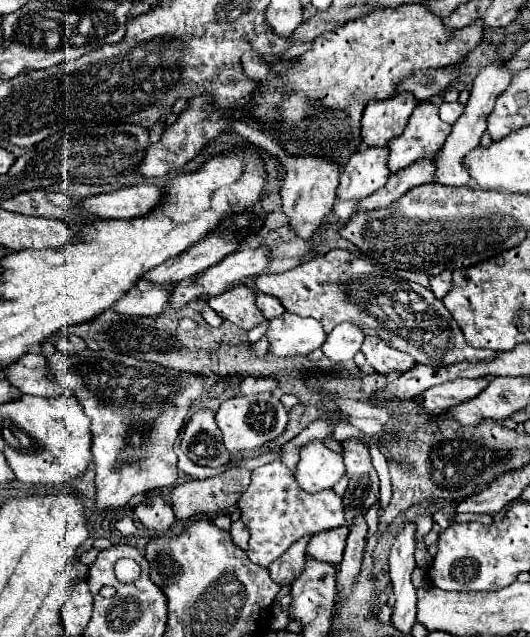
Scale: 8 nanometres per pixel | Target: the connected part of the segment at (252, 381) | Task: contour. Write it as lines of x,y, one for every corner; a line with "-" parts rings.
247,376
239,384
243,394
255,394
255,392
275,392
279,388
279,382
273,376

